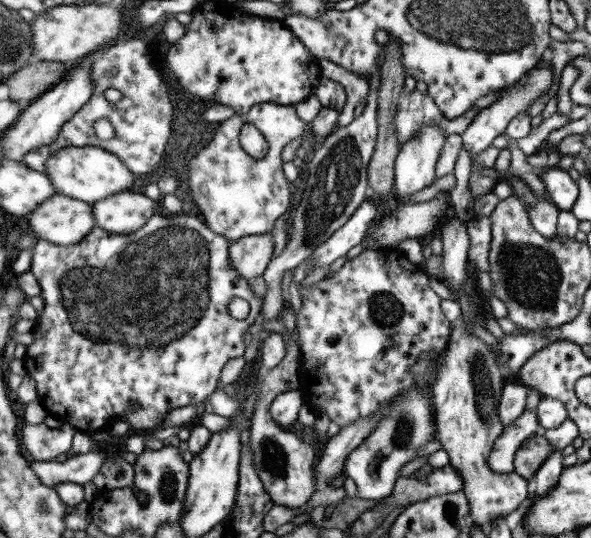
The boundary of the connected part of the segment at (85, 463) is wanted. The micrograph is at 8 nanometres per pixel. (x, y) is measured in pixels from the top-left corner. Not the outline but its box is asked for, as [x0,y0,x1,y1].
[28,448,109,488]

